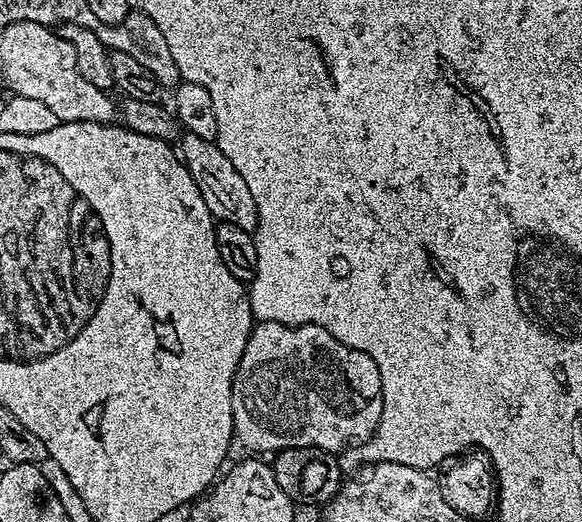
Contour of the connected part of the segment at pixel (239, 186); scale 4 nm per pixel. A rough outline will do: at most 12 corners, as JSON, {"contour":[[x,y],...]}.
{"contour":[[182,132],[179,156],[218,222],[253,233],[257,208],[217,142]]}

